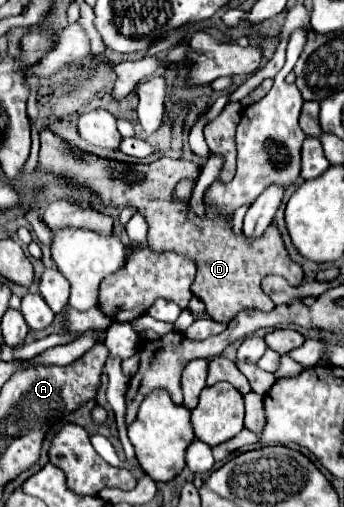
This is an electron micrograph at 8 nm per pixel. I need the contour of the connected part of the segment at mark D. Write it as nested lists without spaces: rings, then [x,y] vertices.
[[[44,130],[40,134],[40,162],[38,164],[40,164],[42,170],[50,170],[52,174],[60,176],[62,180],[74,180],[76,184],[88,186],[92,192],[96,192],[100,196],[100,200],[104,200],[108,204],[116,204],[116,206],[118,204],[120,206],[134,204],[138,208],[138,212],[146,216],[148,246],[154,252],[166,252],[166,250],[168,252],[182,252],[184,256],[190,256],[192,260],[196,260],[198,274],[196,274],[191,289],[193,294],[206,304],[206,313],[210,314],[210,318],[216,320],[216,322],[230,322],[240,310],[246,310],[246,308],[270,312],[274,308],[274,302],[260,288],[260,280],[264,276],[280,274],[292,286],[298,286],[304,278],[302,266],[290,260],[276,222],[272,222],[260,238],[246,238],[244,234],[234,234],[232,232],[232,216],[222,216],[218,208],[212,208],[212,206],[206,204],[206,214],[196,216],[194,210],[190,208],[190,204],[174,202],[174,188],[180,180],[192,180],[192,182],[198,180],[202,168],[196,166],[194,162],[180,160],[180,158],[178,160],[160,158],[160,160],[154,160],[152,164],[122,164],[122,162],[112,162],[112,160],[92,156],[92,154],[82,156],[82,152],[70,148],[60,136],[54,136],[50,130]]]

